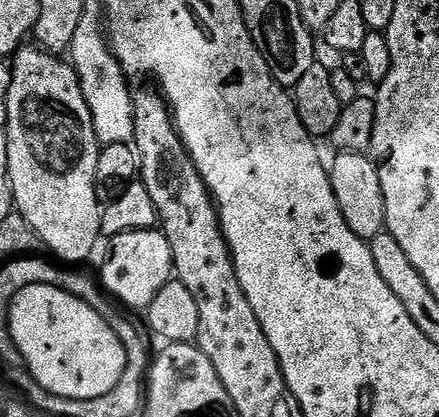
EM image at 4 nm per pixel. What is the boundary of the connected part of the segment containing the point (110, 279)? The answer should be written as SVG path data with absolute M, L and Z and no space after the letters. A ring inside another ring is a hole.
M160 229L128 231L122 235L112 236L110 243L113 244L109 247L109 256L101 267L101 275L99 274L104 290L118 304L126 303L129 307L149 308L151 301L155 301L155 295L170 283L175 275L171 245L165 232Z

